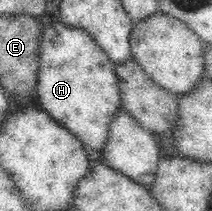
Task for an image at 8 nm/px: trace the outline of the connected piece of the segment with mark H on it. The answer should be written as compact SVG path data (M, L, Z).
M60 20L43 25L40 38L34 92L40 100L40 108L74 134L90 153L102 154L108 142L112 120L122 109L115 64L90 33L68 27Z

